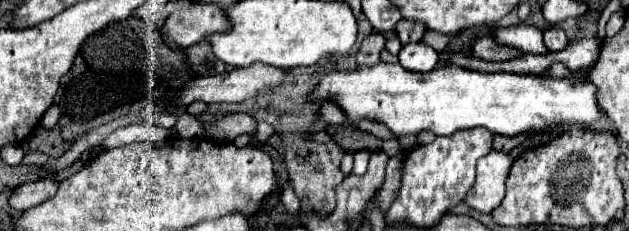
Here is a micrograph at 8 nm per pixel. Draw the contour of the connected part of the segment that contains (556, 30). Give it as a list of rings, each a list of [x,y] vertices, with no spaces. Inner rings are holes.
[[[550,27],[548,31],[544,31],[544,41],[548,51],[562,51],[568,45],[568,37],[560,27]]]

